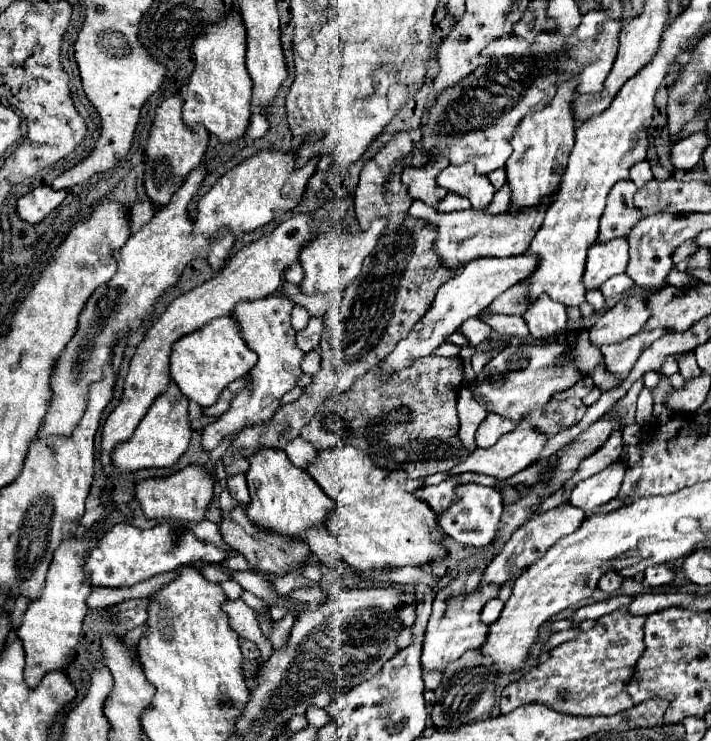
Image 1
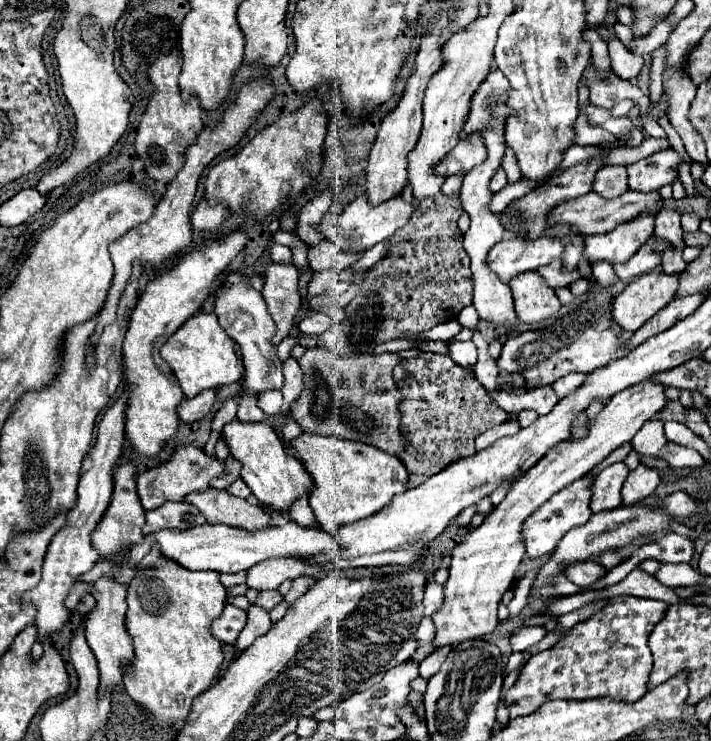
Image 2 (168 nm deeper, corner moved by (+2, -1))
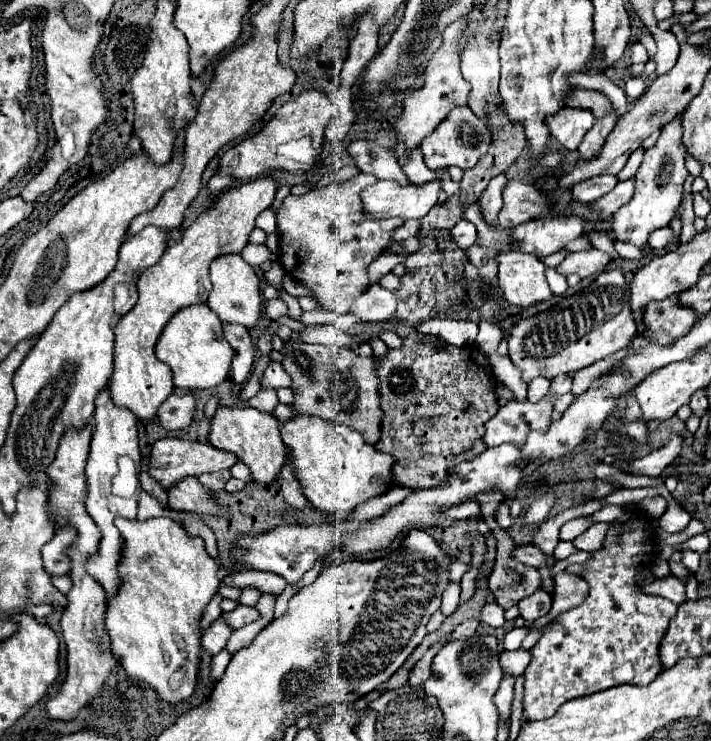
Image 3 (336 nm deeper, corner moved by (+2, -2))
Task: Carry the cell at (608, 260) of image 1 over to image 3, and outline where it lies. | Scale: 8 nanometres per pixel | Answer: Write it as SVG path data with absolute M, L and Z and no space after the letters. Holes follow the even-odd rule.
M675 119L675 123L667 123L667 127L663 127L655 147L645 151L645 159L637 171L637 187L633 199L611 217L611 235L615 241L633 243L641 247L649 241L649 235L655 229L667 227L673 219L683 195L683 181L689 175L689 171L685 169L685 151L679 141L681 127L679 119Z

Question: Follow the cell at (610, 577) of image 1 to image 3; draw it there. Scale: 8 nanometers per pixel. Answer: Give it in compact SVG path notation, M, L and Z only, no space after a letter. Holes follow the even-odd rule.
M521 545L521 547L517 547L513 557L519 559L521 563L525 563L525 565L531 565L531 567L547 567L549 565L547 555L539 547L535 547L535 545Z

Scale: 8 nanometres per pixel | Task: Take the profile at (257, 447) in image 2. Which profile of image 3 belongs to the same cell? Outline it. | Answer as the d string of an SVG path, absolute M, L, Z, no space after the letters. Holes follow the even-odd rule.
M219 407L211 423L209 441L217 449L235 453L251 469L251 479L255 483L273 483L281 475L281 469L289 457L289 449L281 443L279 421L273 415L253 407Z

